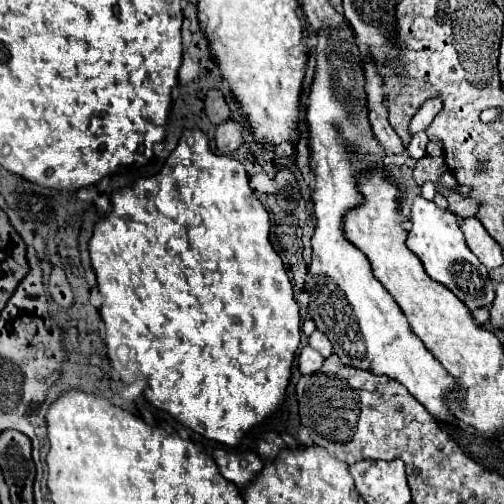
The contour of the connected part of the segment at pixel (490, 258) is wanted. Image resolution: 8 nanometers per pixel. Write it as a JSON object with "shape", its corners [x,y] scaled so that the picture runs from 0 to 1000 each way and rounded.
{"shape":[[[931,431],[915,438],[915,458],[927,474],[931,494],[946,506],[946,514],[966,530],[966,534],[982,534],[998,526],[998,498],[994,490],[982,482],[982,474],[962,458],[962,450],[954,446],[950,435]]]}

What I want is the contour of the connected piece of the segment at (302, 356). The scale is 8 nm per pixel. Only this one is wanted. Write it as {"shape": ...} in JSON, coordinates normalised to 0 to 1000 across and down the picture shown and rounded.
{"shape":[[[609,685],[609,688],[597,692],[589,720],[593,720],[597,744],[605,744],[605,740],[629,740],[637,732],[637,724],[641,724],[641,708],[621,688]]]}

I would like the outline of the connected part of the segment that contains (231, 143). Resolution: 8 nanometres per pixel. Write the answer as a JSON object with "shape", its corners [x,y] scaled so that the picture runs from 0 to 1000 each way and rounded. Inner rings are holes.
{"shape":[[[446,240],[431,252],[427,260],[427,292],[438,304],[458,304],[478,288],[478,264],[482,264],[482,248],[466,244],[466,240]]]}

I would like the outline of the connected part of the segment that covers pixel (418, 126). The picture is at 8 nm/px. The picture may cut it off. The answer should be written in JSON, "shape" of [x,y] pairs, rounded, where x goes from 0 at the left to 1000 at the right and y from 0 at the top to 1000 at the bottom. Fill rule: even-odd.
{"shape":[[[863,192],[863,196],[851,196],[831,220],[827,220],[827,228],[819,232],[819,240],[812,244],[812,256],[815,256],[815,264],[831,264],[831,260],[843,260],[847,252],[851,252],[851,244],[859,240],[859,232],[871,224],[879,216],[879,204],[875,204],[875,196],[871,192]]]}

